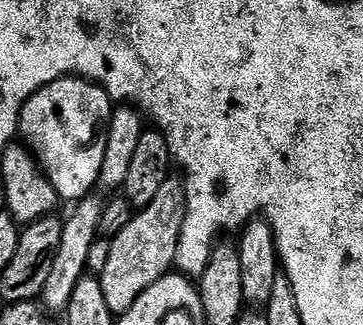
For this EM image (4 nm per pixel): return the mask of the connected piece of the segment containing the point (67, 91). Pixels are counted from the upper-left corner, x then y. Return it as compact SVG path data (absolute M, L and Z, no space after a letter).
M59 78L35 93L19 113L18 137L29 147L64 203L75 204L99 186L113 103L98 82Z

